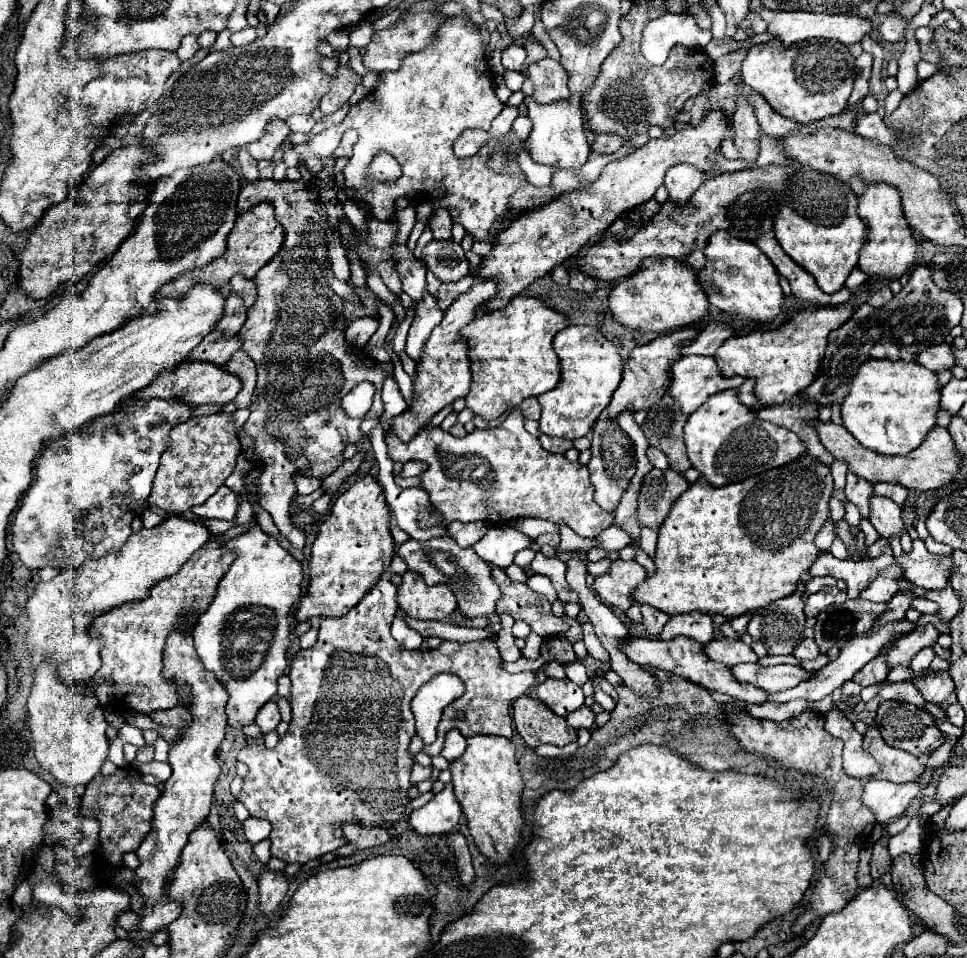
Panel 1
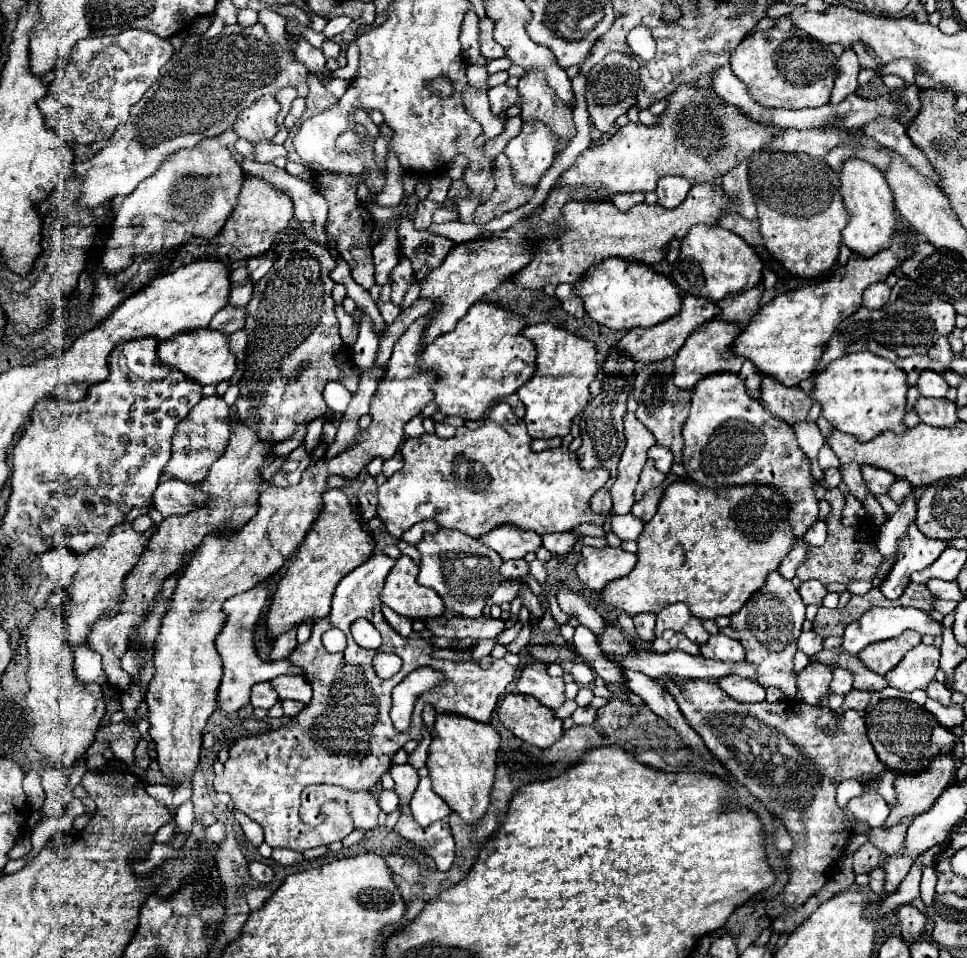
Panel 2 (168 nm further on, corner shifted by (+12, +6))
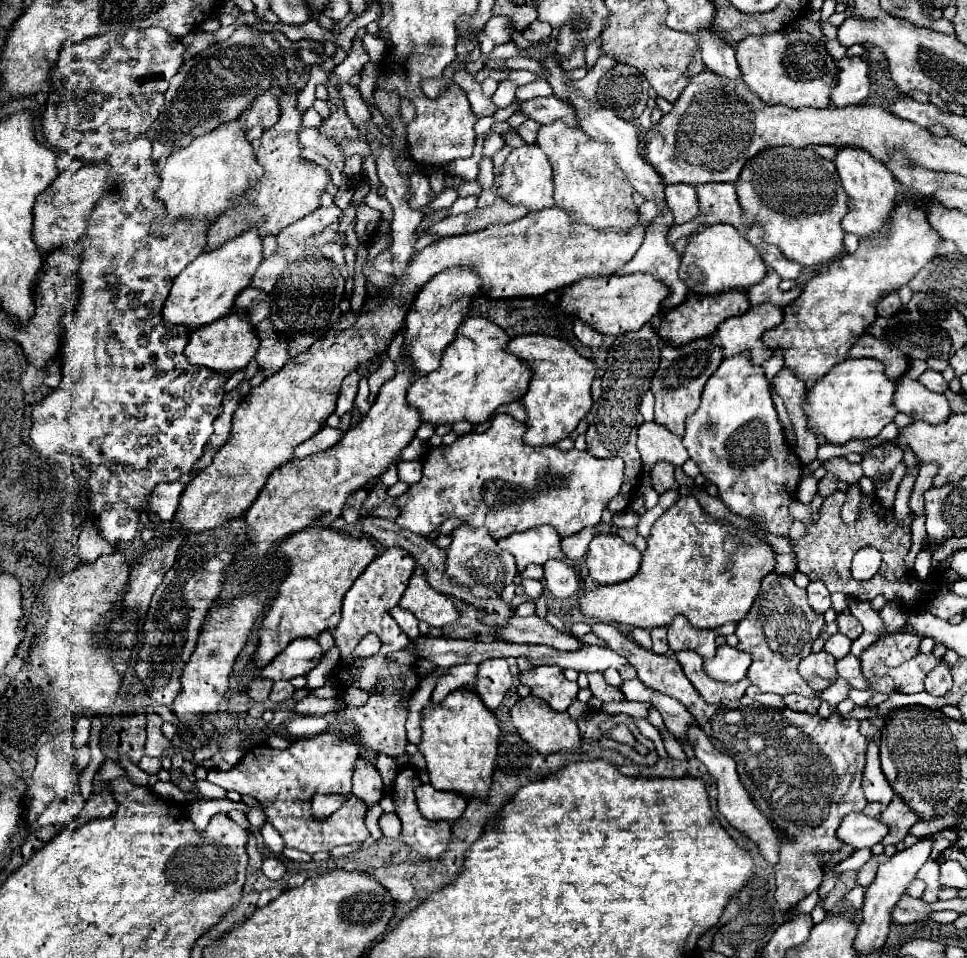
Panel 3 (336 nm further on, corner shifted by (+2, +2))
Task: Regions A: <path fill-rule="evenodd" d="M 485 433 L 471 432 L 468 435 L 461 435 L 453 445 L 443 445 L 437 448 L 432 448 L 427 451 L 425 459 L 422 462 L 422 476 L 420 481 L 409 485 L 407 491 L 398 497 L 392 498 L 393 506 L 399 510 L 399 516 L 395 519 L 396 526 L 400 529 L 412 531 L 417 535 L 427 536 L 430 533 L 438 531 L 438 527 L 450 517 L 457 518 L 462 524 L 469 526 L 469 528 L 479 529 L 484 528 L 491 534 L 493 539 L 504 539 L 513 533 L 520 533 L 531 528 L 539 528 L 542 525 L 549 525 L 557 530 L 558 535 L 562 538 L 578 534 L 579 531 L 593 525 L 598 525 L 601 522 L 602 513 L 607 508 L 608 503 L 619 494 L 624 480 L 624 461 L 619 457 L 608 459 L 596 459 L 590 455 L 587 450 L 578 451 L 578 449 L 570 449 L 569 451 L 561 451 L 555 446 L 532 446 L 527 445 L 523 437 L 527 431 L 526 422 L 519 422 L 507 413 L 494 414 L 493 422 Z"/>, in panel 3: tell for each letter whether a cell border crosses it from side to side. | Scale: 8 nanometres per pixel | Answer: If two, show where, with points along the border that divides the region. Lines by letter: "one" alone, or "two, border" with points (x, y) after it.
A: one

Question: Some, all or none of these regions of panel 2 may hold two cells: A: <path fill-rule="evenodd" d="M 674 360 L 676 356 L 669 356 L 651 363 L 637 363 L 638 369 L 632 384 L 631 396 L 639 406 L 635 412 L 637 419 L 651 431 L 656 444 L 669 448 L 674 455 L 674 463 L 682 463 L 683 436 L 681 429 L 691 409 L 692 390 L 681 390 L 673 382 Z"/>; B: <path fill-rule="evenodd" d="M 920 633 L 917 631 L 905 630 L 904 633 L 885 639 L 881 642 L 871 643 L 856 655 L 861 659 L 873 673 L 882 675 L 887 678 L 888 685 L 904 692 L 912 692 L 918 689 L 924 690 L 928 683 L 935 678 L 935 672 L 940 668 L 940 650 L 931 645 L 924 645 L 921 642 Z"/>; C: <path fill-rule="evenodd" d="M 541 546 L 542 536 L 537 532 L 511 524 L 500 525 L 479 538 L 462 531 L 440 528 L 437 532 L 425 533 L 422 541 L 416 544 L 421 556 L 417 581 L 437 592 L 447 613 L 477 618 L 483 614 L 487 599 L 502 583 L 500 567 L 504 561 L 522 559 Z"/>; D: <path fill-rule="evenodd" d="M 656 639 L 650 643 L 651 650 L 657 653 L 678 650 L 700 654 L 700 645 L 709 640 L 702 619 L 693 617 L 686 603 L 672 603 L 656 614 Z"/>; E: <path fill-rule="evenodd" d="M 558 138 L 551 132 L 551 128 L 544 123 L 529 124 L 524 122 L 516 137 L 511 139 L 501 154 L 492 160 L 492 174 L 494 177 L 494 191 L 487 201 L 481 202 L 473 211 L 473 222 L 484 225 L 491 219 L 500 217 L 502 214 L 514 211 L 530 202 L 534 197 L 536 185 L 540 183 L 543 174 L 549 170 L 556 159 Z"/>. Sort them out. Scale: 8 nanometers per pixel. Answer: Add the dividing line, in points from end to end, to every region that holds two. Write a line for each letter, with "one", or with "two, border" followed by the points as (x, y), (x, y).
A: one
B: two, border (921, 643), (919, 642), (914, 646), (883, 675)
C: two, border (477, 538), (492, 549), (503, 561)
D: two, border (656, 636), (670, 629), (683, 633), (699, 646)
E: two, border (502, 151), (508, 160), (512, 177), (520, 184), (535, 188)

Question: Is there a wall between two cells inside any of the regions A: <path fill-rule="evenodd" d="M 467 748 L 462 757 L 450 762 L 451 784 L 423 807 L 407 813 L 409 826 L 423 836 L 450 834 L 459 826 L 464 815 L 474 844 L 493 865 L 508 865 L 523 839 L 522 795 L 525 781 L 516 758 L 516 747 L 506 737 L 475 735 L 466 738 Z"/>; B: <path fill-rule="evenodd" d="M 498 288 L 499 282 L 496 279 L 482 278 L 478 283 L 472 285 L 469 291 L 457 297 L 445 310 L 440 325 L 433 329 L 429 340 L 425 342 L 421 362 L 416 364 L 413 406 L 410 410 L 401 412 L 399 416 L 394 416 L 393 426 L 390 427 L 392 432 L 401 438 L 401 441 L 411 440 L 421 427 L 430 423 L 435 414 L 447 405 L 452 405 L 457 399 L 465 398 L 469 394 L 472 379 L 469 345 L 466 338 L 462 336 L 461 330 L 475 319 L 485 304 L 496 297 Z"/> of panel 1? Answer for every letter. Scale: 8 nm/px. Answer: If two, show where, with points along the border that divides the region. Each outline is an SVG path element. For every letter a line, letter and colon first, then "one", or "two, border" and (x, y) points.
A: two, border (452, 783), (454, 795), (464, 814)
B: one

